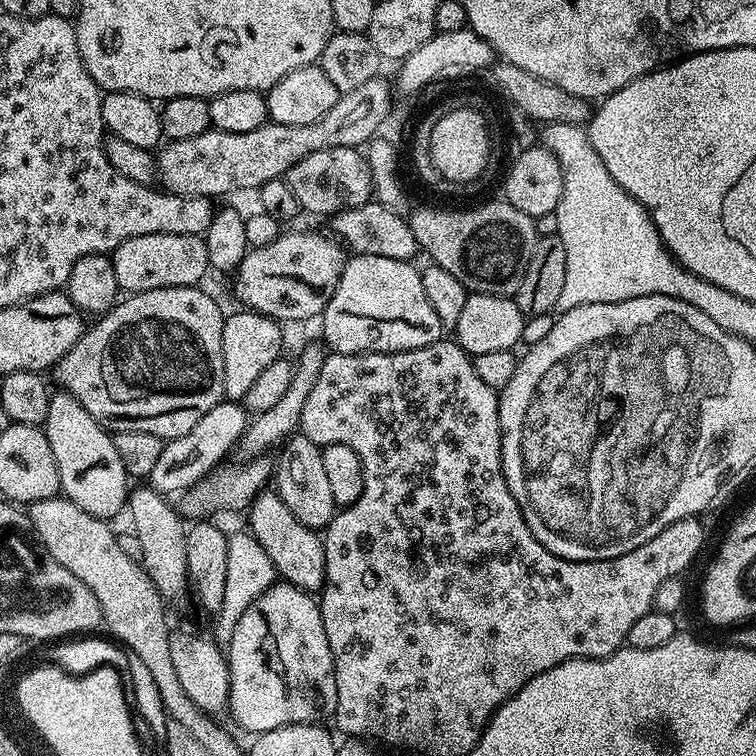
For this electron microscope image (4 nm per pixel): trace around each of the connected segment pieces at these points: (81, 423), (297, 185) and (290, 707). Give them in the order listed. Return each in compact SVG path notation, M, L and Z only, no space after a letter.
M63 390L50 398L50 410L42 427L58 466L60 492L99 520L111 521L112 516L123 513L130 495L130 477L122 466L122 458L118 458L118 450L114 450L108 429L86 414L78 398Z
M331 148L306 154L302 162L290 166L286 179L303 211L325 218L367 204L374 196L368 157L360 148Z
M277 582L271 584L269 588L263 589L260 595L253 599L252 604L238 618L234 626L234 634L226 646L228 658L228 669L230 670L230 694L228 695L228 708L232 716L251 734L269 732L275 728L280 728L283 724L314 724L324 722L324 719L335 717L336 703L338 702L338 690L336 689L336 671L334 662L330 654L330 642L326 642L326 626L322 626L322 614L317 597L310 592L304 592L298 586L287 582Z

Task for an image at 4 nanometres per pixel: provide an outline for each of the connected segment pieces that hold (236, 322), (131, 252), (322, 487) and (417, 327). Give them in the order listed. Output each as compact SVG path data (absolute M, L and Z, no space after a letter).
M251 310L239 311L229 311L222 326L222 386L225 397L232 402L243 401L262 370L281 359L283 352L280 351L284 348L284 332L280 329L283 327L271 316Z
M138 234L138 238L126 238L126 242L118 245L110 259L116 287L124 294L159 288L191 288L199 285L200 279L210 272L203 236L190 234Z
M303 434L293 435L283 441L279 449L280 461L274 464L274 491L286 502L290 514L298 518L307 528L323 530L336 517L338 505L334 502L334 493L330 490L330 481L322 463L321 445L310 442Z
M353 255L345 263L342 278L323 310L323 343L332 352L354 354L355 352L405 352L433 344L434 341L441 339L442 329L438 322L438 314L434 314L434 309L431 308L425 292L422 291L422 278L414 265L415 263L394 258Z

